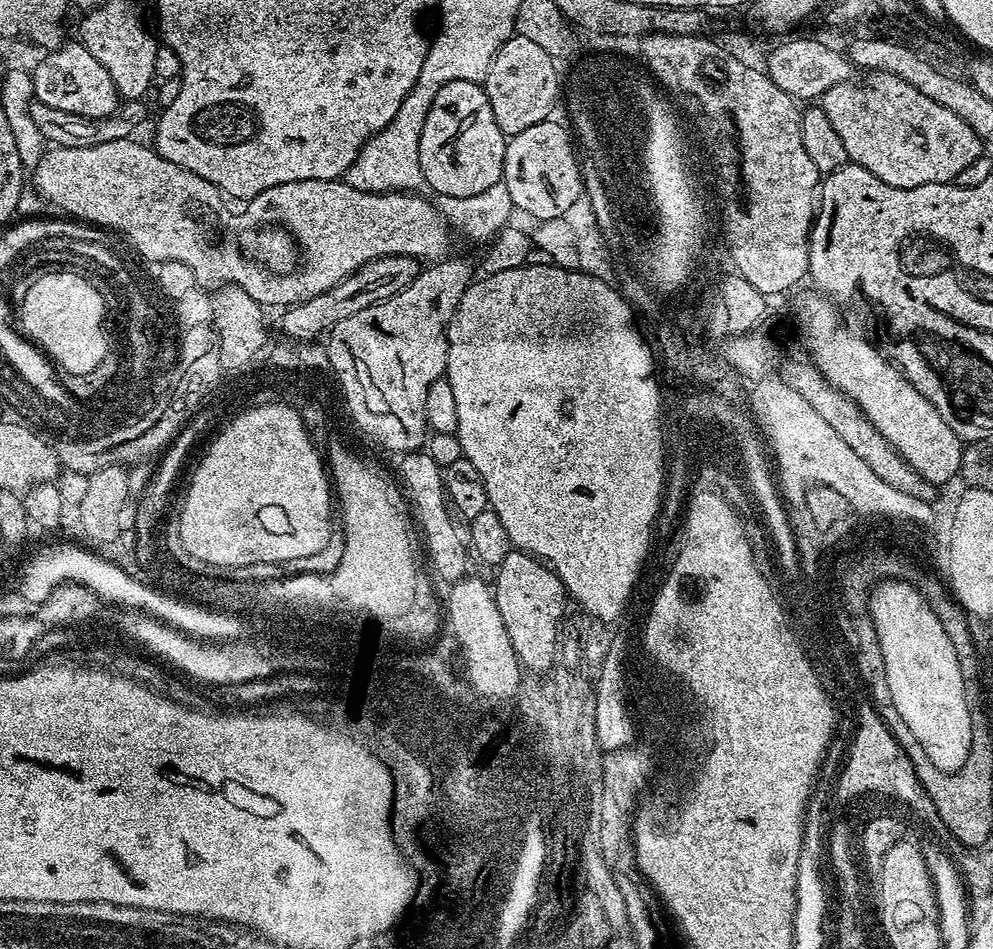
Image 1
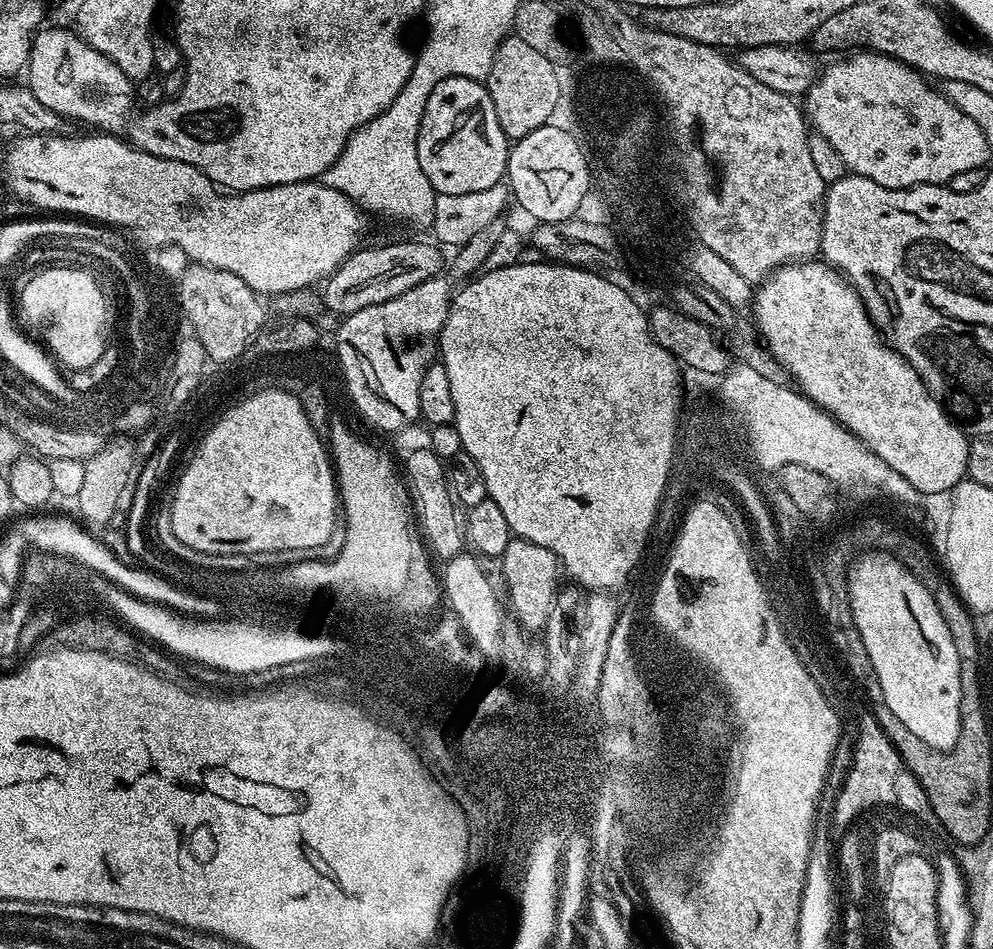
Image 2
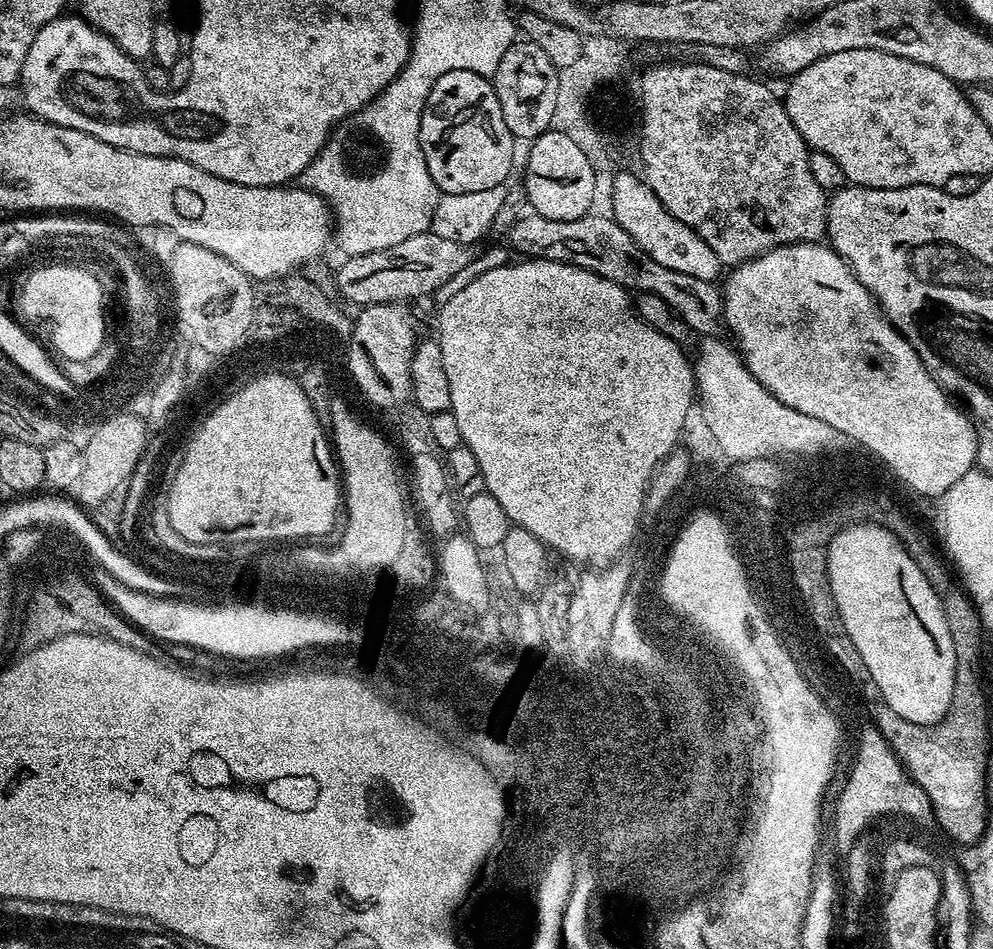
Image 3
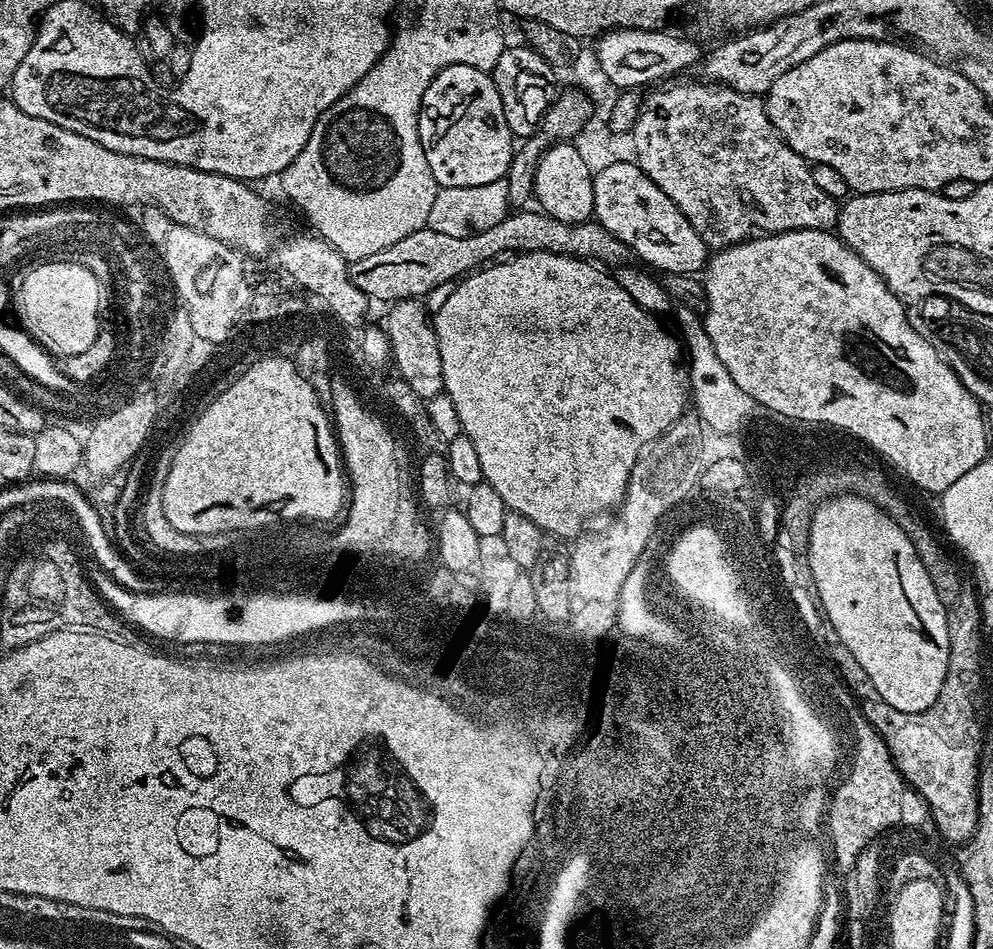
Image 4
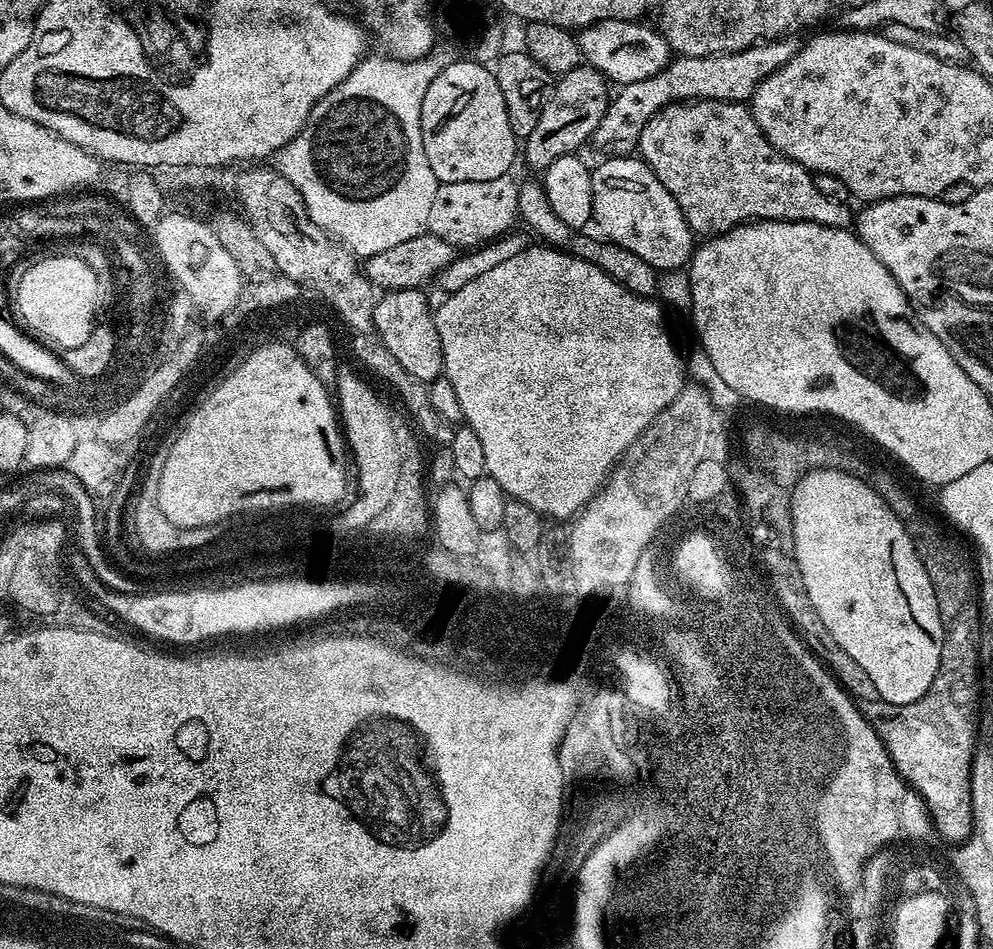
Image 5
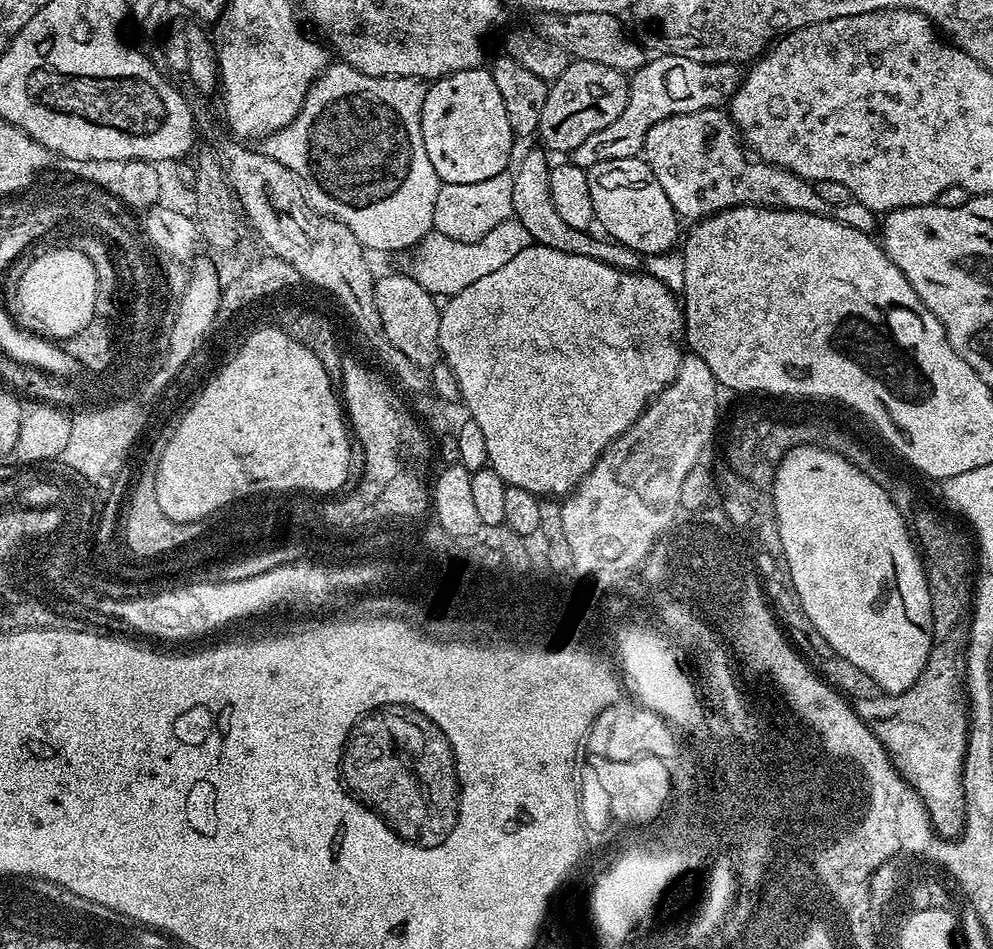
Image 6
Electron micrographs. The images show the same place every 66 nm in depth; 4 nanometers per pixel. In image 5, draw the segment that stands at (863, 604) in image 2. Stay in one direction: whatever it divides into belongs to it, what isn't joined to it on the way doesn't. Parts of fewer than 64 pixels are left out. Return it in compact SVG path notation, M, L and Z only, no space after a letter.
M820 468L805 473L792 491L791 510L792 552L796 562L796 571L800 574L800 581L804 583L804 592L810 598L822 626L826 626L826 630L830 630L830 638L834 638L834 642L838 642L838 646L842 646L842 650L846 650L846 654L850 654L850 658L858 662L862 670L866 670L870 682L874 682L874 690L879 699L886 703L917 702L930 690L931 683L938 674L940 659L943 658L944 627L942 618L938 614L938 598L934 594L930 574L926 574L916 553L914 542L908 537L906 526L900 523L899 518L890 510L887 499L878 495L869 481L838 469Z

